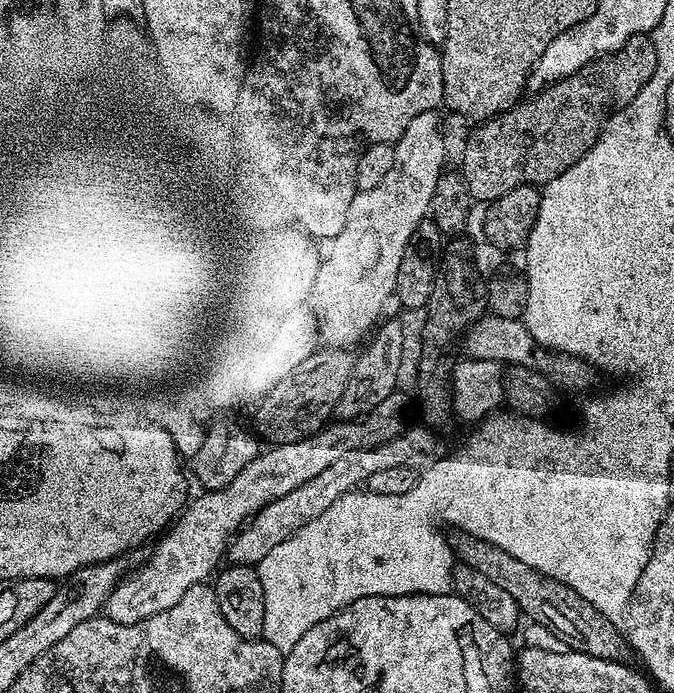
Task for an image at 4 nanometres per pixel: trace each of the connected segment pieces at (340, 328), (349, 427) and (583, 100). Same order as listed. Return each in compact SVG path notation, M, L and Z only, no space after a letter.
M423 112L418 114L418 118L411 120L410 126L406 126L406 130L394 145L396 153L394 166L390 166L390 174L386 174L386 178L382 178L382 182L378 182L374 190L357 191L354 202L350 202L350 210L346 214L342 231L327 245L328 252L326 248L323 253L318 274L312 283L313 300L310 308L314 313L319 339L327 347L352 348L355 340L381 319L380 311L383 310L384 303L393 299L398 266L402 266L402 254L416 227L429 215L434 186L438 186L438 178L446 168L444 136L440 133L438 117L436 112Z
M395 390L389 394L384 402L363 419L329 422L320 431L315 432L313 436L308 436L305 440L265 447L260 455L254 458L254 462L250 462L250 466L246 466L242 470L242 474L238 474L238 478L234 478L234 482L230 482L230 486L226 486L224 491L201 491L200 497L196 501L193 499L181 511L171 527L159 539L160 545L153 550L152 557L137 572L129 571L124 579L116 585L115 590L109 594L108 601L104 604L104 612L108 619L119 624L133 624L142 622L154 614L162 614L162 610L170 610L170 606L174 606L178 602L178 598L182 598L182 594L186 594L186 590L190 590L190 586L207 581L217 571L218 565L221 563L221 561L219 562L220 556L222 560L233 533L260 509L266 507L271 500L282 498L282 494L290 494L290 490L298 490L298 486L302 486L302 482L310 482L310 478L322 474L322 470L326 470L326 466L332 465L337 458L343 458L346 454L350 454L352 450L372 448L404 431L406 421L404 421L404 396L401 392Z
M651 35L635 36L616 52L599 56L566 79L539 89L533 95L536 96L533 100L525 99L508 111L477 123L473 127L476 129L469 134L468 141L464 144L464 168L462 167L462 175L473 201L491 202L502 198L506 190L514 190L527 184L543 186L558 178L558 174L570 170L570 166L574 166L574 162L578 162L578 158L585 156L594 146L594 142L600 137L601 128L608 123L610 117L625 108L634 94L638 94L638 90L642 90L642 86L650 82L650 74L654 74L657 62L658 54L654 54Z

